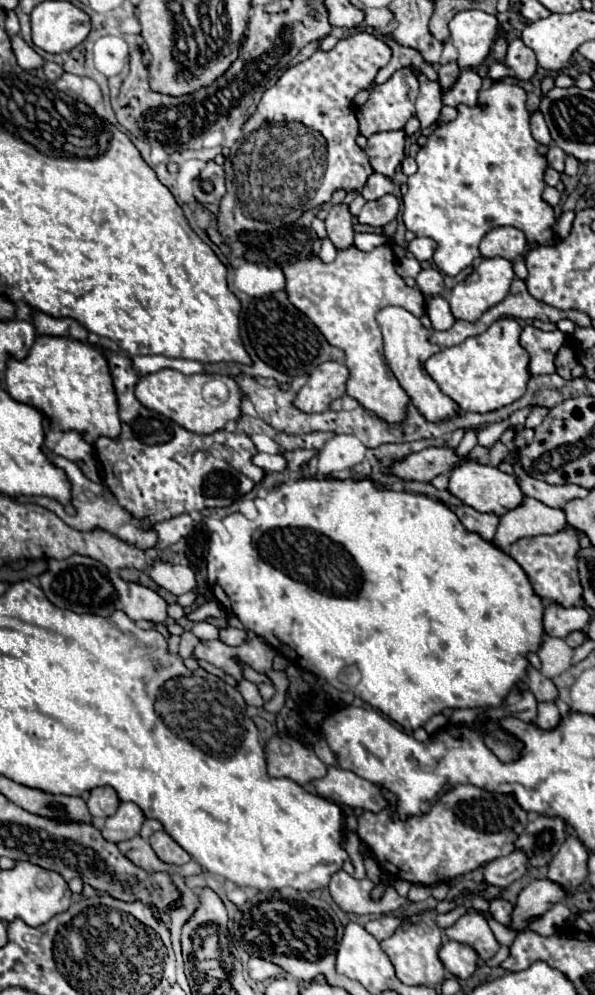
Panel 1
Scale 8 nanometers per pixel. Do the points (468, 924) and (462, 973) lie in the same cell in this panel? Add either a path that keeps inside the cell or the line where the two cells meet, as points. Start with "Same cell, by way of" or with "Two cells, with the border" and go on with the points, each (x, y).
Two cells, with the border (446, 938), (448, 940), (458, 941), (459, 943), (469, 945), (471, 949), (474, 949), (477, 952), (477, 955), (479, 955), (480, 957), (480, 961)

